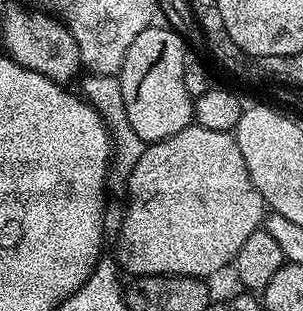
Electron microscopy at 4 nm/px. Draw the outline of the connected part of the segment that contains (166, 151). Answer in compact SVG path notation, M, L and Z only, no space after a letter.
M195 123L187 125L182 131L178 131L178 135L170 135L170 139L151 142L144 149L142 159L138 159L138 167L134 167L128 180L127 201L128 206L124 209L124 222L120 225L120 242L116 245L117 258L115 257L115 260L123 272L125 269L128 275L137 277L171 275L174 277L211 278L211 273L216 273L219 269L226 268L227 265L229 268L235 262L238 251L242 251L242 243L246 243L246 239L250 239L250 235L254 235L254 231L261 228L266 216L266 206L252 185L250 175L246 171L246 159L242 159L242 151L238 151L235 136L232 133L223 133L222 131L210 131Z

